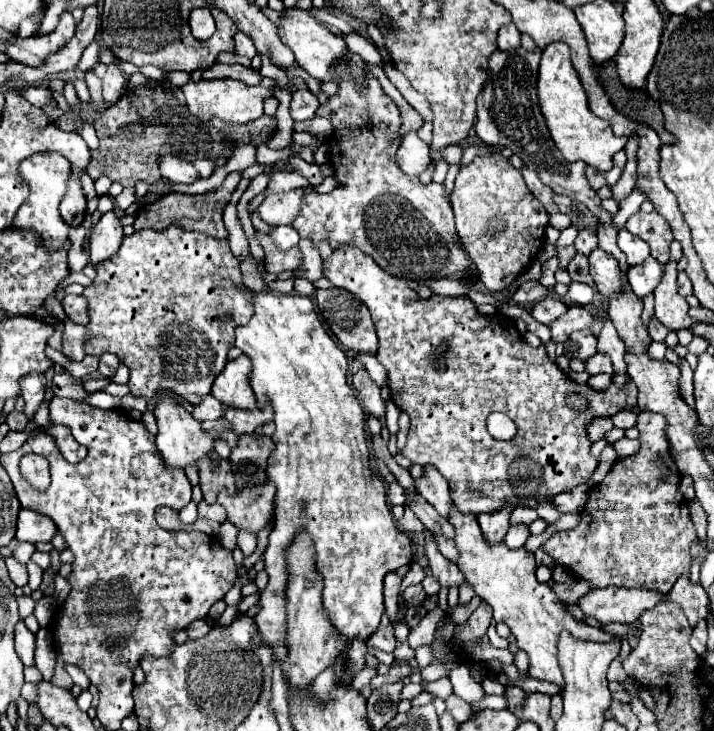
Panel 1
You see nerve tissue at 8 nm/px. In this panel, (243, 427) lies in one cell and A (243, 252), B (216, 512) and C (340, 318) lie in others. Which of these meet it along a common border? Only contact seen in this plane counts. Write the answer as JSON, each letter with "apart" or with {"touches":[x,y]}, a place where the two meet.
{"A":"apart","B":"apart","C":"apart"}

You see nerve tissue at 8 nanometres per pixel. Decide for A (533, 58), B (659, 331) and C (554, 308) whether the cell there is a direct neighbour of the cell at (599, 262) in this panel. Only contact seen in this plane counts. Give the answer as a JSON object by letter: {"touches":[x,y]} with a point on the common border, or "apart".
{"A":{"touches":[615,259]},"B":"apart","C":"apart"}

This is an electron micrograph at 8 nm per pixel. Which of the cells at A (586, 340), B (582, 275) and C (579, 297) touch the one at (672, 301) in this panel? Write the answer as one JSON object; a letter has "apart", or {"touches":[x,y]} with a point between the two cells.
{"A":"apart","B":"apart","C":"apart"}

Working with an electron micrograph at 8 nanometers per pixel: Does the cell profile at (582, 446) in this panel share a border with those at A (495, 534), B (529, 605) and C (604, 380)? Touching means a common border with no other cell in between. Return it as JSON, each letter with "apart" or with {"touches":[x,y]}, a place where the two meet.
{"A":{"touches":[497,509]},"B":{"touches":[464,512]},"C":{"touches":[598,391]}}

